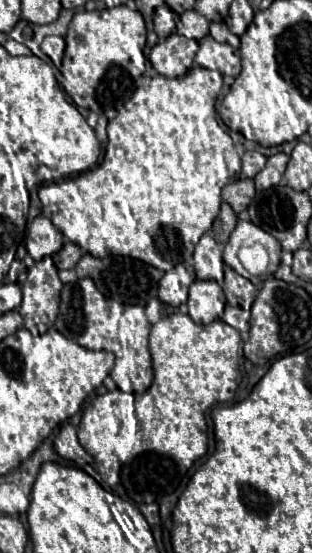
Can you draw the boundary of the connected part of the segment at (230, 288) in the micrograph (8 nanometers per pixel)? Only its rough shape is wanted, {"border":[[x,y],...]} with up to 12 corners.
{"border":[[224,266],[223,290],[230,306],[250,310],[256,286]]}

